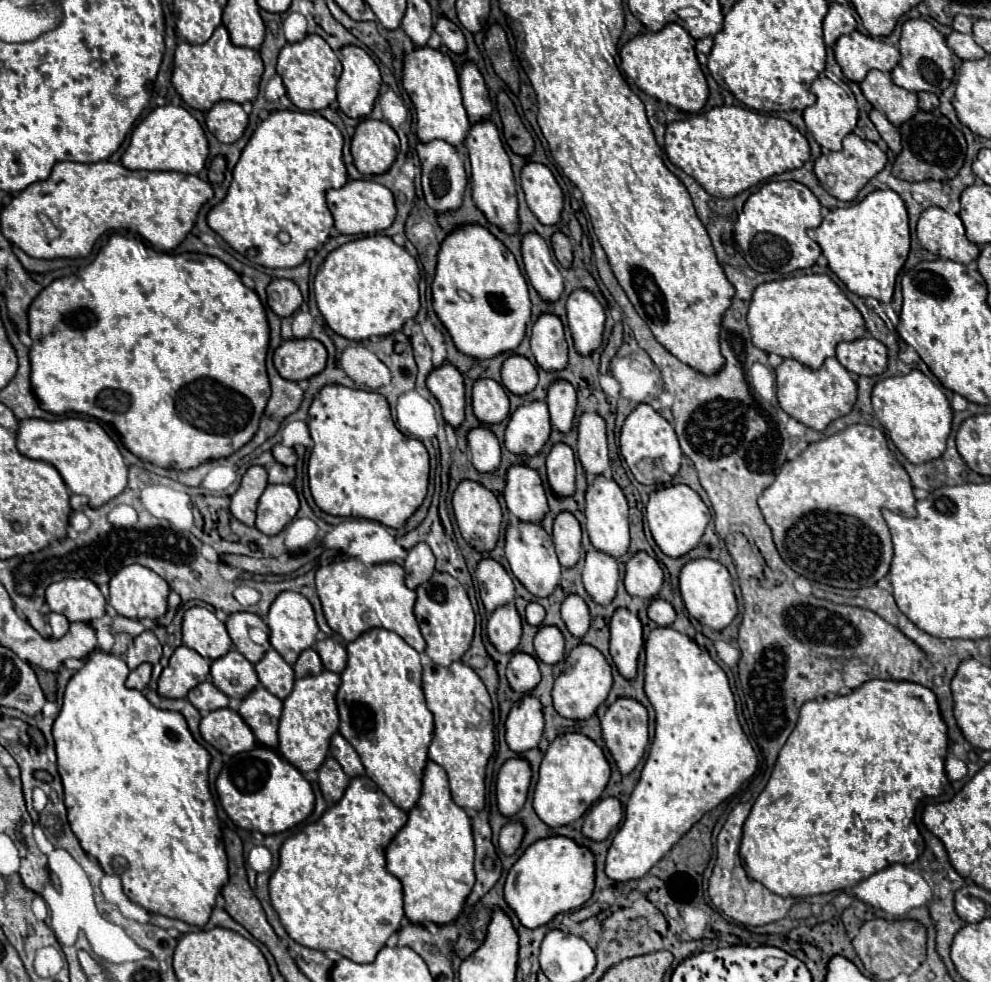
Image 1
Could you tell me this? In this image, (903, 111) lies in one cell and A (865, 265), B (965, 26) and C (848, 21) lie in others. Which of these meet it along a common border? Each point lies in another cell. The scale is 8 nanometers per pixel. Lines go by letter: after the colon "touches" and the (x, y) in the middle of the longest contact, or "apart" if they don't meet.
A: apart
B: apart
C: apart

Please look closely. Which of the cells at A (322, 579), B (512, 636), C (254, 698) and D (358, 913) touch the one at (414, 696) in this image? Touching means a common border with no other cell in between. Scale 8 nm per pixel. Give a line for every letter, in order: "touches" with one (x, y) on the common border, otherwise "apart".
A: touches (390, 631)
B: apart
C: apart
D: touches (386, 794)

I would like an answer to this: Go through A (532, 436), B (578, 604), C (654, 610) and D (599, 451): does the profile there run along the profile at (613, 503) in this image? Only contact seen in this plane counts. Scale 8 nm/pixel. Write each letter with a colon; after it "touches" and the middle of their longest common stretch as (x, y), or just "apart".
A: apart
B: apart
C: apart
D: touches (598, 474)

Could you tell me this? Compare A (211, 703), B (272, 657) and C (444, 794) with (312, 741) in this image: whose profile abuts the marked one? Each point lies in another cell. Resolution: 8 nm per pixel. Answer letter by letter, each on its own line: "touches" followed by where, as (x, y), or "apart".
A: apart
B: touches (291, 691)
C: apart

